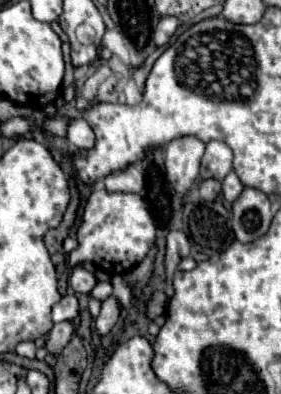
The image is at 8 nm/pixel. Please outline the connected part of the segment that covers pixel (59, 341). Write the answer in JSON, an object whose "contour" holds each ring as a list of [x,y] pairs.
{"contour":[[[67,320],[67,322],[59,322],[59,324],[55,324],[53,330],[49,332],[47,342],[45,342],[45,346],[49,348],[49,352],[59,354],[59,352],[63,350],[63,346],[71,340],[73,330],[75,330],[75,326],[73,326],[73,322],[69,322],[69,320]]]}

